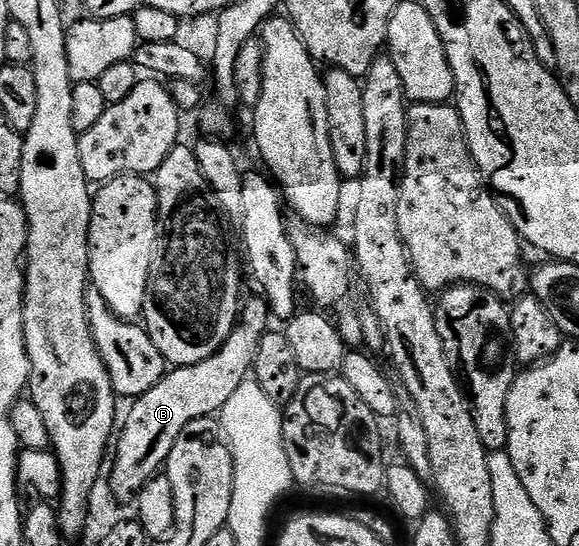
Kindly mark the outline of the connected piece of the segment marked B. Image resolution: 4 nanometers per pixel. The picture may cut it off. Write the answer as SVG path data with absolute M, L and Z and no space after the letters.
M255 296L250 303L248 302L241 307L240 324L234 327L233 332L230 333L228 340L220 350L216 351L212 356L208 356L208 360L200 360L200 364L179 366L171 369L148 392L144 392L138 398L133 399L131 406L134 407L127 412L126 423L123 426L121 423L120 433L116 438L116 449L112 454L114 467L111 470L109 467L108 470L108 479L112 492L115 493L120 503L133 503L137 499L140 488L144 488L146 481L165 467L168 456L172 452L172 444L176 444L176 440L180 440L180 432L184 432L184 428L188 428L188 424L192 420L200 420L201 418L217 415L224 408L224 404L231 399L232 392L235 392L236 388L240 388L242 382L247 381L251 377L254 361L256 360L256 352L260 348L260 340L262 335L267 333L268 330L266 321L271 321L272 315L265 298Z

